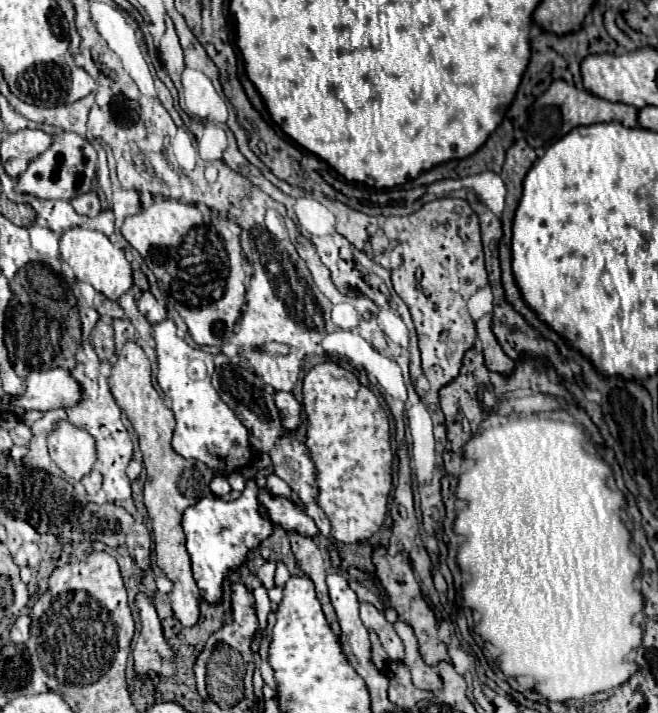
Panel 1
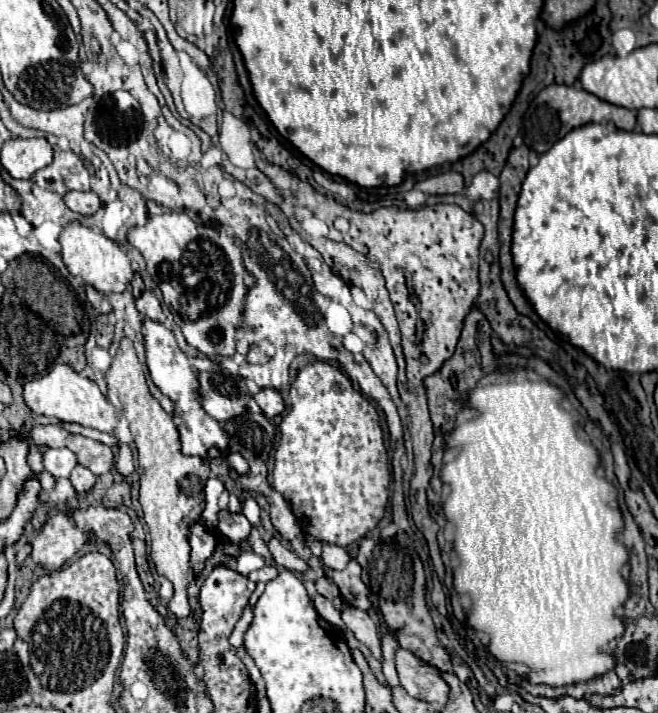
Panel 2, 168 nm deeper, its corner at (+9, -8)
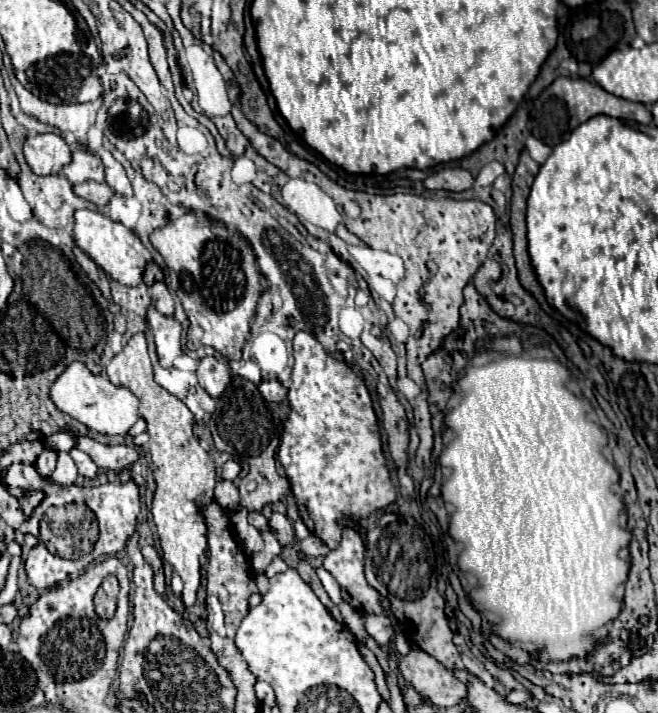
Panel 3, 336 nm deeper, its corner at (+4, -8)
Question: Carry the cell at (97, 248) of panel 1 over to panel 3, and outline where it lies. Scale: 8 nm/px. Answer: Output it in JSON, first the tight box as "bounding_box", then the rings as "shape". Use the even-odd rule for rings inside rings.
{"bounding_box":[73,210,145,286],"shape":[[[77,210],[73,240],[75,246],[79,246],[111,280],[117,280],[125,286],[137,286],[141,282],[141,274],[145,270],[145,260],[141,256],[143,244],[123,224],[113,222],[95,210]]]}

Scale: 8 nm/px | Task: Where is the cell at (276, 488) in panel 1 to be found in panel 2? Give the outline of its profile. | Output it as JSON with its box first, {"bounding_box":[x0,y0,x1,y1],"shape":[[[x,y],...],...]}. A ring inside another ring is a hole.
{"bounding_box":[248,527,272,562],"shape":[[[256,527],[252,528],[250,535],[248,537],[248,542],[256,553],[260,554],[265,558],[266,562],[272,561],[272,557],[268,550],[268,547],[261,538]]]}

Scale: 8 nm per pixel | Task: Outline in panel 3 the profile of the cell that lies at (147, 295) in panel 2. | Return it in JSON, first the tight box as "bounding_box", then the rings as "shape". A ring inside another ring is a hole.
{"bounding_box":[151,282,173,316],"shape":[[[155,282],[151,286],[151,300],[153,300],[153,306],[161,314],[165,314],[165,316],[173,314],[173,298],[171,298],[171,294],[163,282]]]}

